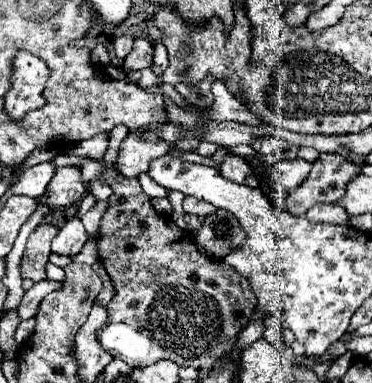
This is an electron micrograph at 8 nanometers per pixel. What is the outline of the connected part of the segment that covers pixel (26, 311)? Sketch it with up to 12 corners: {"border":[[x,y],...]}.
{"border":[[44,279],[24,293],[20,321],[36,315],[40,301],[60,283]]}

